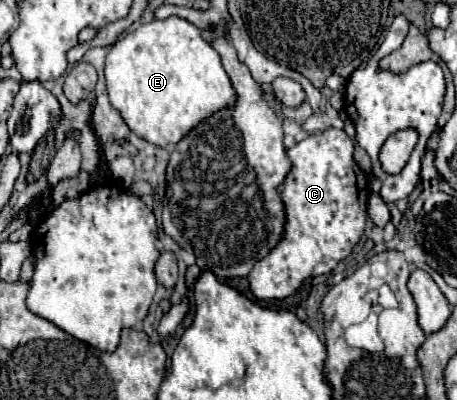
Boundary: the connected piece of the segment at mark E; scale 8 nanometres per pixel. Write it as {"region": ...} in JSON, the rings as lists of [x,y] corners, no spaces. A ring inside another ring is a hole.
{"region":[[[170,16],[166,20],[152,20],[118,40],[106,56],[106,86],[112,108],[116,108],[126,126],[140,138],[168,146],[178,144],[200,120],[212,116],[220,108],[234,104],[234,88],[222,68],[218,52],[208,44],[204,34],[184,18]]]}

